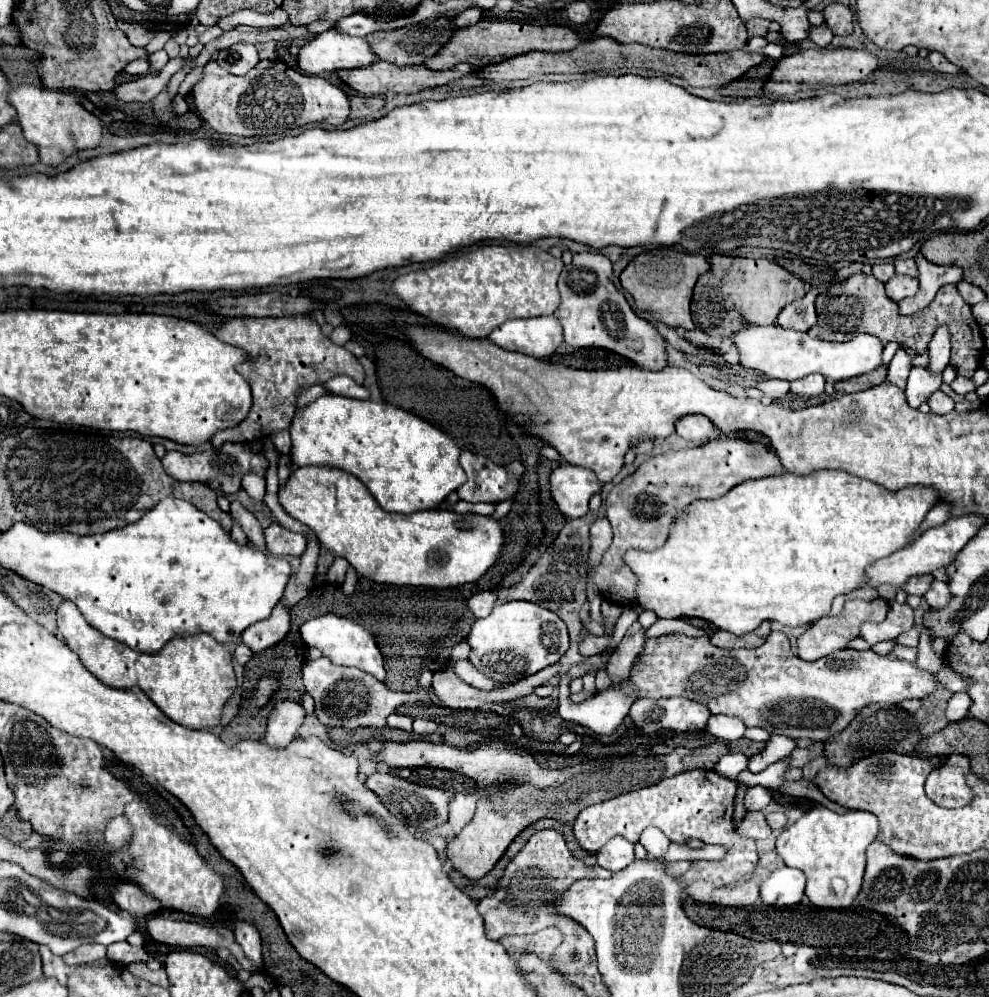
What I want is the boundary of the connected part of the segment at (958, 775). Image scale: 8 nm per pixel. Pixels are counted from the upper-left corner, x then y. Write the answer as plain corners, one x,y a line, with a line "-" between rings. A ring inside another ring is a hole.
951,755
947,765
931,771
927,777
927,797
939,807
965,807
971,803
971,787
965,783
967,773
971,773
969,759
963,755

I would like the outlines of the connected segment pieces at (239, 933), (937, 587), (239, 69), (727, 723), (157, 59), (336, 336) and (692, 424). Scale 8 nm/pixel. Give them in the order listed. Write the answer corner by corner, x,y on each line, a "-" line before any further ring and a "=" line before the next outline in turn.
235,923
235,939
243,947
245,957
257,967
257,971
263,969
263,957
261,957
261,939
259,931
249,923
=
933,581
931,583
931,589
927,589
927,593
923,595
923,599
929,603
929,607
933,607
933,609
941,609
941,607
945,607
947,605
947,601
949,601
949,587
943,583
943,581
=
237,43
225,51
219,51
217,63
231,75
245,75
259,63
259,57
251,43
=
711,715
707,719
705,731
717,739
723,741
735,741
741,739
745,733
745,725
741,719
737,717
729,717
729,715
=
157,51
157,53
149,55
149,69
151,69
153,73
159,73
159,71
165,67
167,61
169,61
167,53
165,53
165,51
=
341,325
341,327
335,327
333,331
331,331
331,341
333,343
337,343
337,345
345,345
347,341
349,341
349,337
351,337
351,329
349,327
345,327
345,325
=
691,415
679,417
679,421
675,421
675,431
687,441
707,441
713,435
715,425
703,415

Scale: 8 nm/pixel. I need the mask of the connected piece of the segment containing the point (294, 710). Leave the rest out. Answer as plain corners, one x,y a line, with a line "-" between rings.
279,701
267,721
265,743
271,747
285,747
297,737
297,729
305,719
305,711
299,703

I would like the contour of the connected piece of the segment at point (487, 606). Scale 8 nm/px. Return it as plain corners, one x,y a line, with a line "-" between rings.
481,591
469,599
469,609
475,613
475,617
483,619
491,613
495,601
497,601
497,595
493,591

